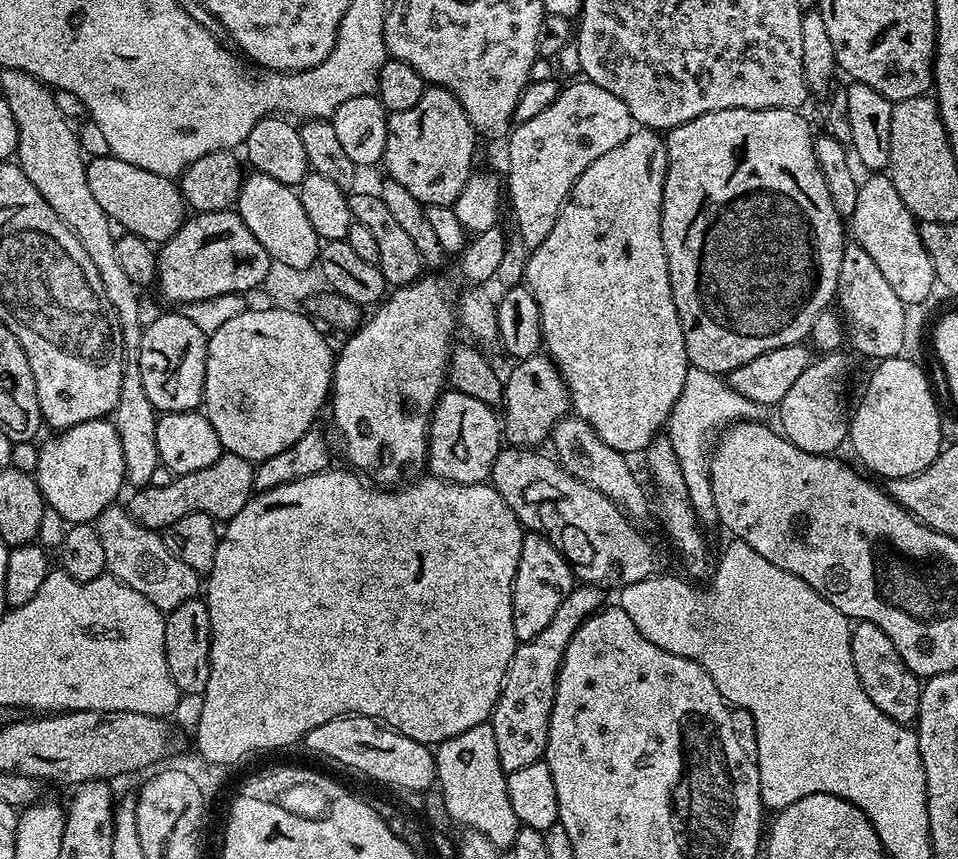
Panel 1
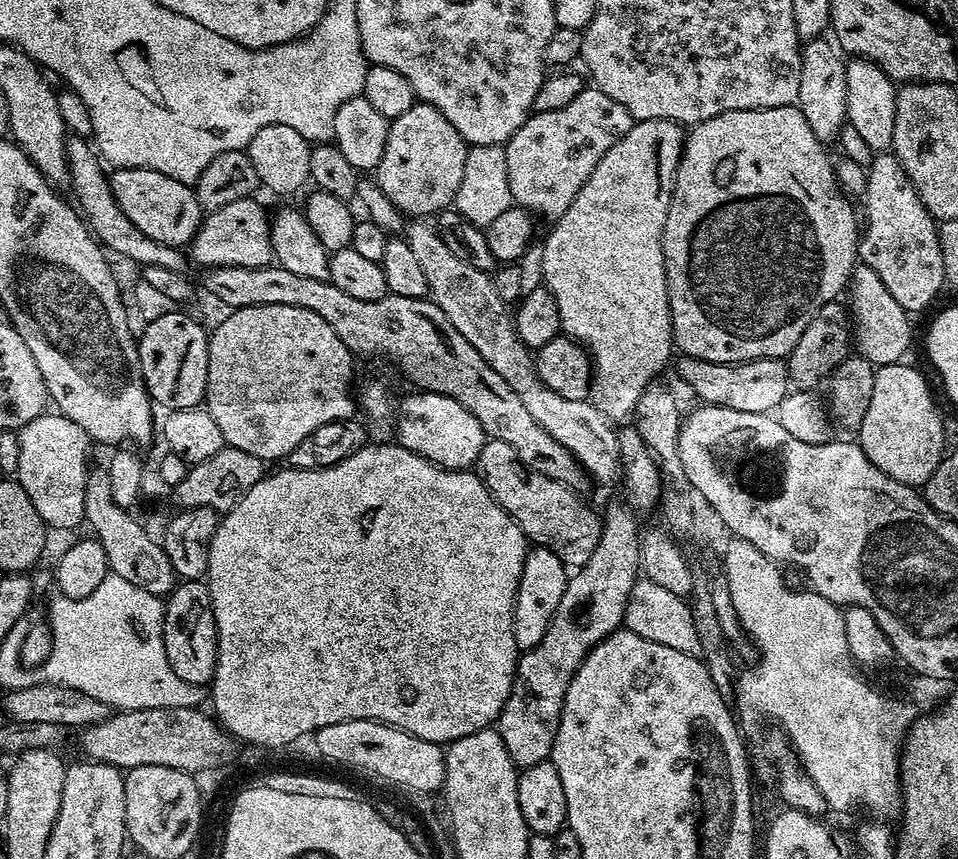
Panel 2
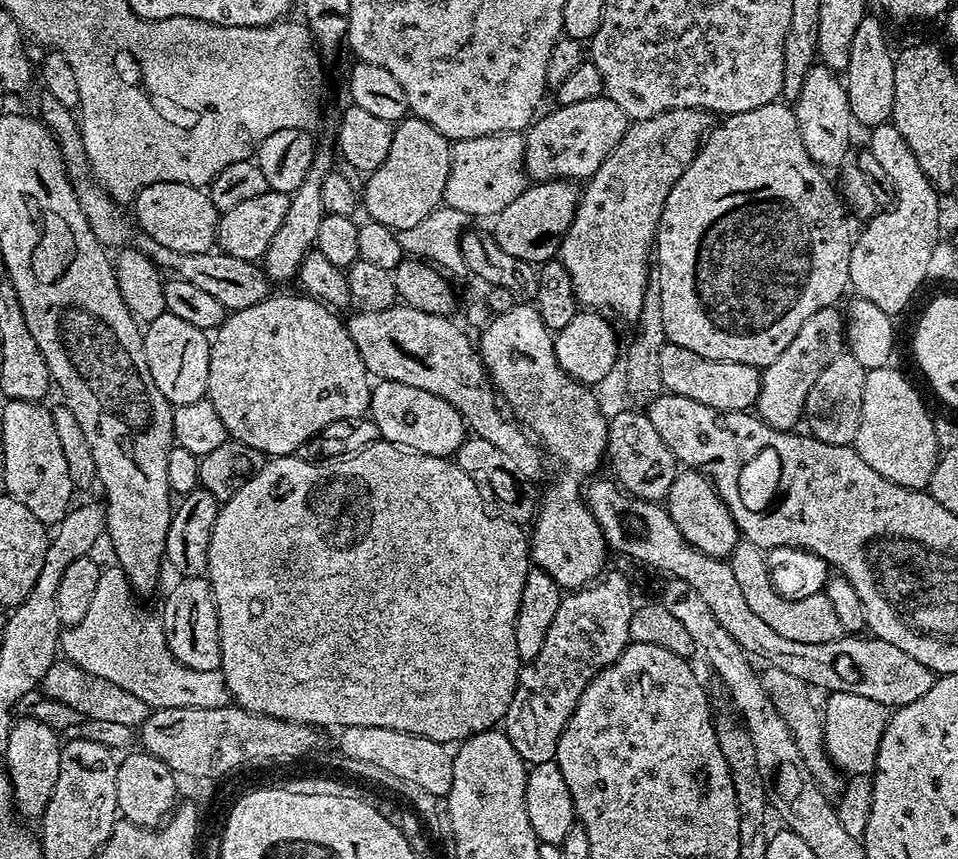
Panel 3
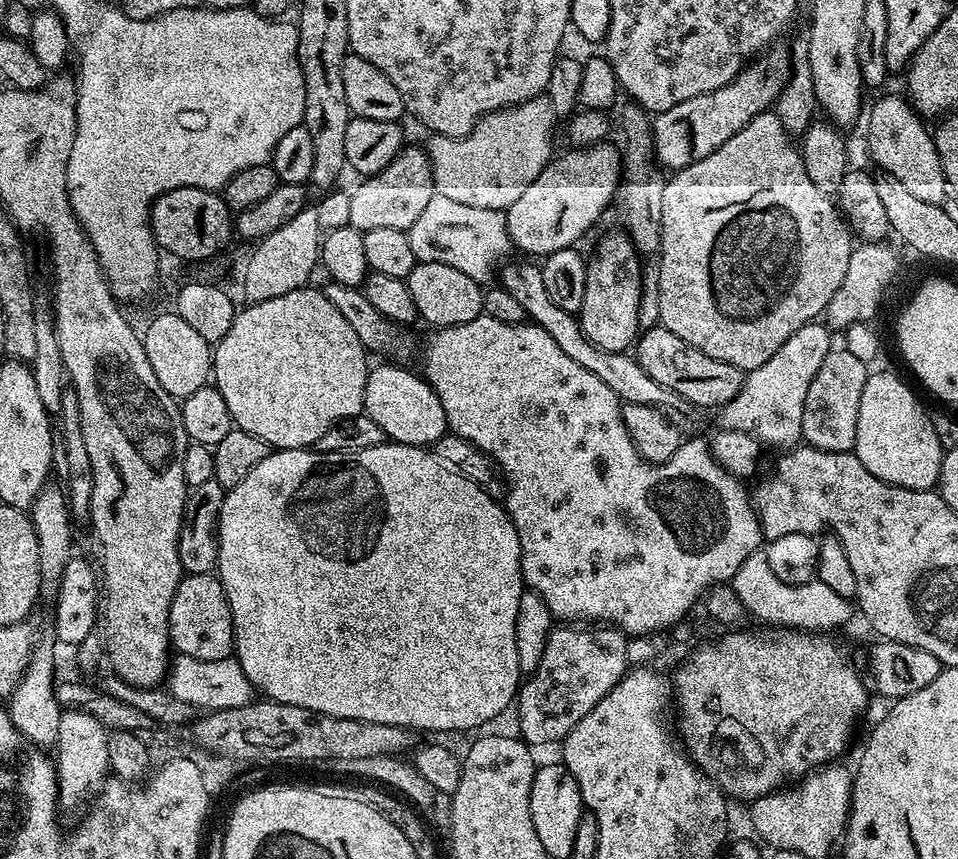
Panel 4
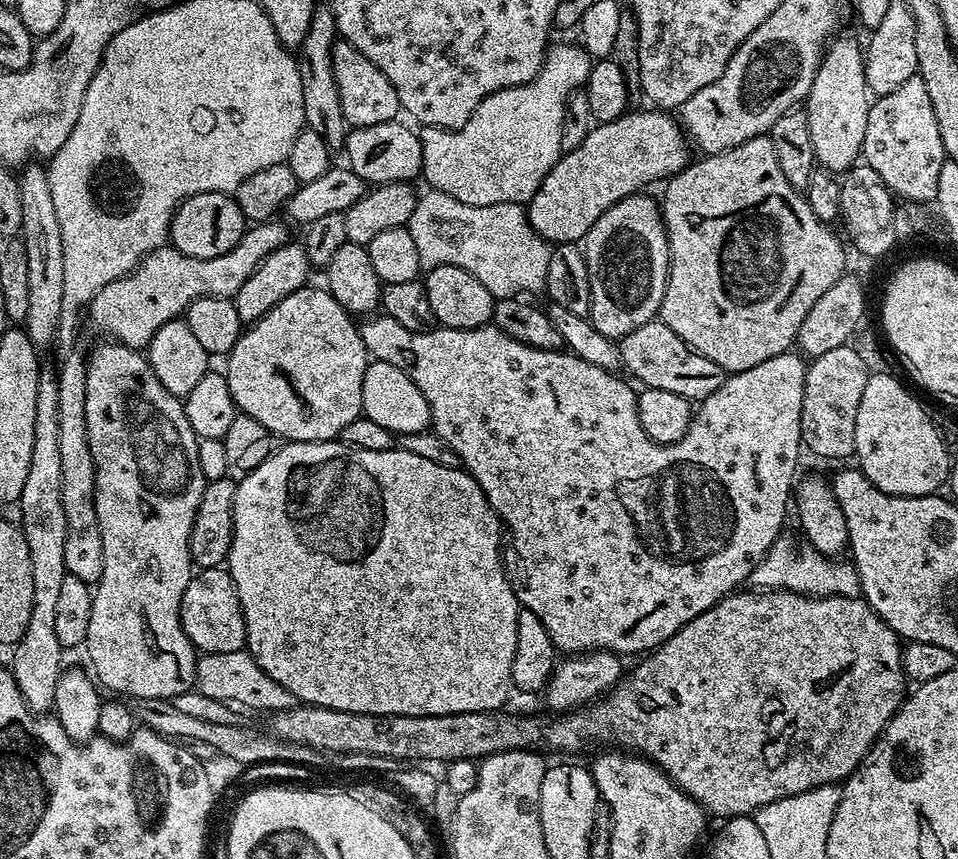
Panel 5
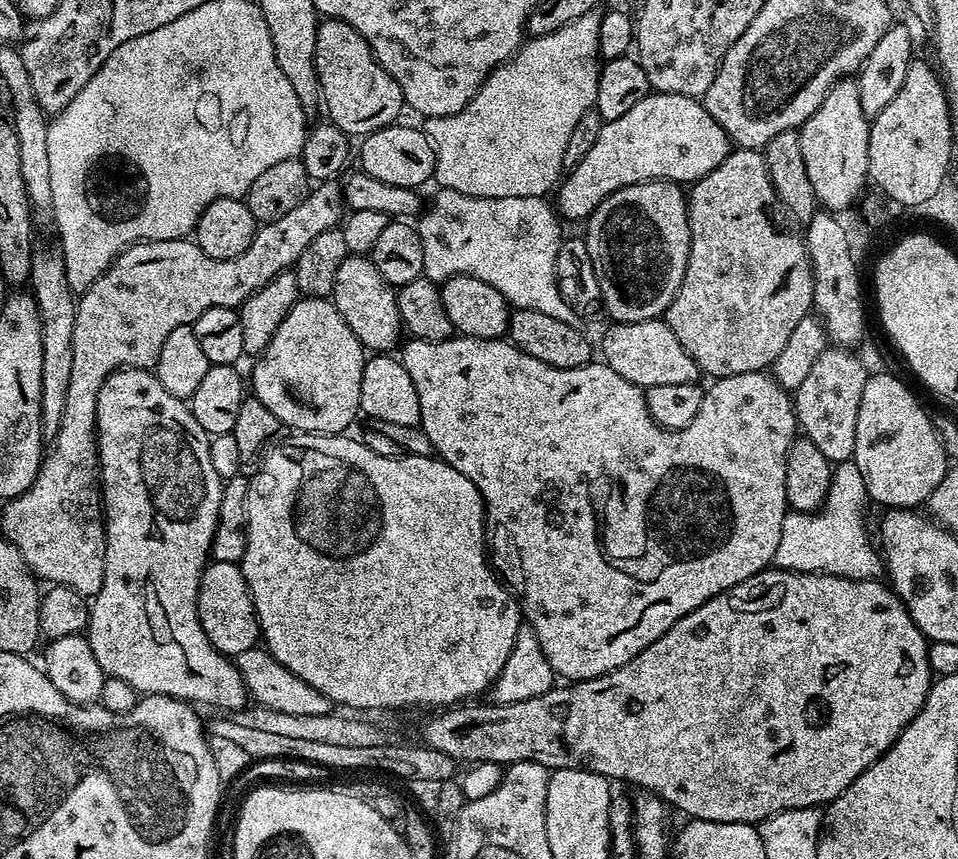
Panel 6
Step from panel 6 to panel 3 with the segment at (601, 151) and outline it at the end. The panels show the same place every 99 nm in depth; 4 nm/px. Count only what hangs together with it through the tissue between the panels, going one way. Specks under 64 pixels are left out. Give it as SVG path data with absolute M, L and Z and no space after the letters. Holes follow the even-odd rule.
M552 179L552 180L542 180L539 182L532 182L525 187L522 194L518 194L518 198L514 198L514 202L510 202L510 206L506 206L506 210L502 210L494 217L494 226L491 225L490 231L493 236L495 236L498 246L502 246L502 250L506 250L506 254L514 254L514 258L522 258L526 262L535 264L537 266L544 263L545 260L551 260L553 257L559 253L560 250L560 241L564 238L564 233L567 232L568 227L574 222L576 217L576 206L578 203L578 188L571 179Z

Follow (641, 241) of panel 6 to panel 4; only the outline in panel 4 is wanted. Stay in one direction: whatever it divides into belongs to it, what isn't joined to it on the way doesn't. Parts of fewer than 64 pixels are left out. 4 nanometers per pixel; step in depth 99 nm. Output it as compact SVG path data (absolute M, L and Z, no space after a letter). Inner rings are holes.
M627 231L612 232L596 244L596 253L587 261L586 294L578 313L584 336L602 350L628 352L635 345L639 324L639 302L643 296L642 256Z

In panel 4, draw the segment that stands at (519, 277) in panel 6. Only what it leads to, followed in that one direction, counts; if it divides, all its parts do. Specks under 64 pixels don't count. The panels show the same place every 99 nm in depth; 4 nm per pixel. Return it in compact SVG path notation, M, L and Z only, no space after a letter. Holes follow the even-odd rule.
M432 196L407 234L419 263L442 262L454 266L454 270L462 270L462 274L474 278L481 286L493 283L498 269L509 259L508 252L513 251L504 212L482 210L482 206L462 206L462 202L453 202L445 196Z

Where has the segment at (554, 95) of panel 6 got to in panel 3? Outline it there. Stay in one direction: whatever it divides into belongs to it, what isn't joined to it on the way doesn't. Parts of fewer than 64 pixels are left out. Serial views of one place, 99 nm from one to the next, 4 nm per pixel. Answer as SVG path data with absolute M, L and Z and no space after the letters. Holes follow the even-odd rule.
M499 132L482 138L466 138L452 144L450 178L446 178L444 204L462 210L469 218L488 216L494 218L526 187L524 168L525 137L518 132Z

